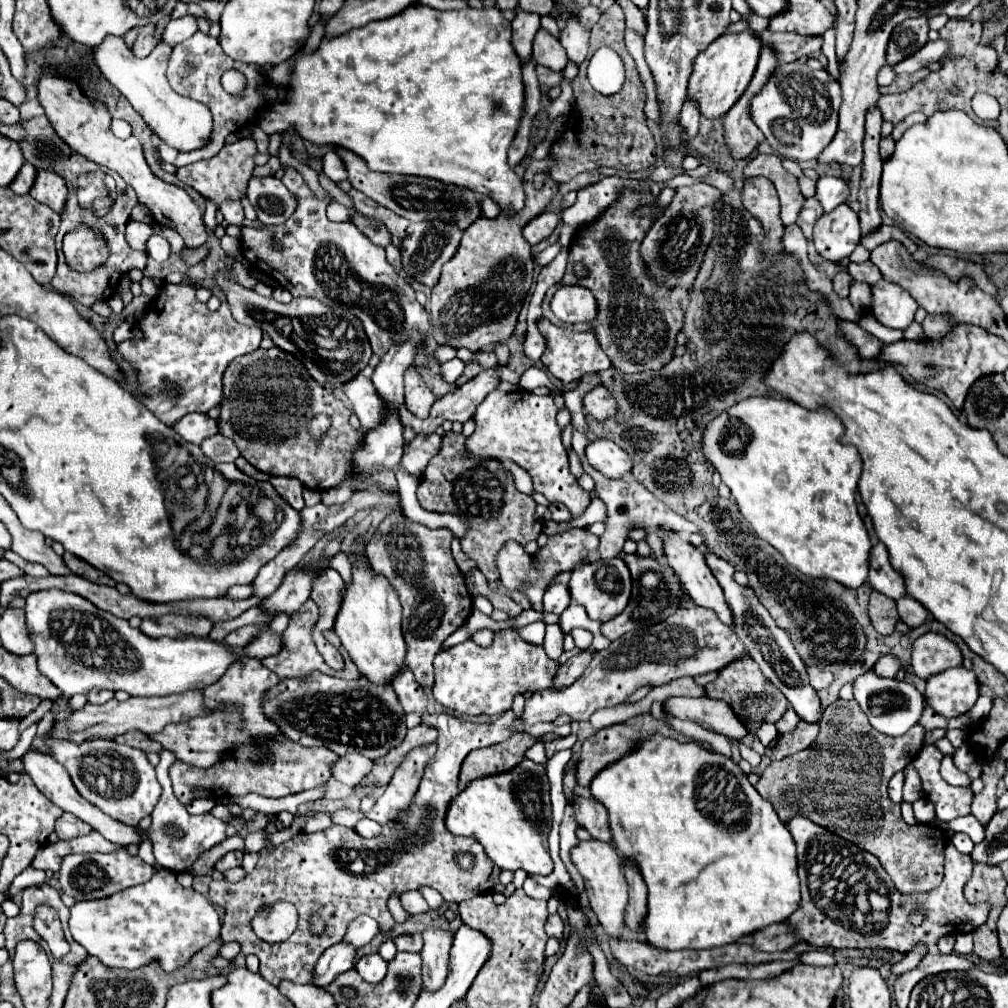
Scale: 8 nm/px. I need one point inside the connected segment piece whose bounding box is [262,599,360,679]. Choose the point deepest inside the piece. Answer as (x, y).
(299, 656)

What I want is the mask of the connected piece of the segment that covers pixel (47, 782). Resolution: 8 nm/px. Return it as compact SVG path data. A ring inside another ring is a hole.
M28 749L28 753L24 757L20 757L20 761L24 763L24 771L32 777L34 785L52 801L56 803L58 807L62 807L64 811L68 813L74 813L76 817L80 817L82 821L86 821L88 825L92 825L92 829L96 829L98 833L104 833L104 837L112 843L118 843L118 845L130 845L130 843L140 843L140 835L136 831L136 827L128 827L112 817L108 817L106 813L102 813L98 807L94 807L92 803L88 803L86 799L80 797L80 793L76 791L76 787L72 785L72 779L68 777L68 771L56 763L52 757L48 757L46 753L36 753L34 749Z

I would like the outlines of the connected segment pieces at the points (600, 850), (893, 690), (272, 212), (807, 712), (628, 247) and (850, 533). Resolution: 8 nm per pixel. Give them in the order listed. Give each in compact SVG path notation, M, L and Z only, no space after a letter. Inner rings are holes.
M588 839L588 841L578 841L578 845L572 847L570 859L576 865L576 869L580 871L580 875L584 877L586 895L588 895L592 911L598 915L600 925L604 927L604 931L608 935L620 937L622 927L624 927L624 911L626 911L626 903L628 903L628 885L624 879L620 855L612 849L610 843L600 841L600 839Z
M868 669L854 681L854 699L860 703L862 711L866 713L870 725L890 737L904 735L912 725L918 723L920 713L924 711L924 697L918 689L914 689L908 681L898 681L894 677L880 677L874 669Z
M252 177L248 181L246 197L250 199L258 219L266 225L284 223L296 209L294 195L276 177Z
M706 551L706 561L708 561L710 571L718 579L720 587L724 589L726 601L728 601L728 605L732 609L732 617L734 617L734 633L740 637L740 641L744 641L744 647L748 649L750 657L760 665L760 671L784 693L790 707L798 713L800 719L810 721L810 723L820 721L820 699L818 699L816 691L812 689L812 685L808 683L806 665L802 663L800 655L796 653L788 633L784 633L774 623L768 609L764 609L764 605L760 605L760 599L756 597L752 587L748 587L748 585L744 587L744 585L738 585L734 581L734 571L736 569L728 561L724 561L718 555L708 553L708 551Z
M626 189L602 215L600 219L596 219L596 223L590 223L586 227L580 227L572 239L570 245L570 257L568 257L568 267L566 267L566 275L562 277L560 285L564 283L580 283L584 287L588 287L594 297L598 299L598 319L590 325L592 331L598 337L598 343L602 347L602 351L610 357L612 367L620 369L622 373L640 373L640 371L656 371L662 369L664 365L670 363L672 359L672 351L676 347L676 335L680 333L682 325L684 325L684 315L678 307L678 303L670 301L670 291L662 285L658 285L656 281L652 281L644 271L644 263L640 259L638 247L640 241L644 239L648 227L652 225L652 219L662 211L656 209L652 215L648 217L636 217L634 209L640 205L652 205L654 197L650 193L636 193L632 189ZM574 263L582 263L588 269L588 277L576 277L574 275Z
M748 397L714 417L702 435L702 453L730 487L740 513L758 537L776 547L784 559L808 577L828 577L846 587L860 587L868 575L870 537L856 509L862 457L854 445L840 443L844 427L828 409L804 409L788 399Z

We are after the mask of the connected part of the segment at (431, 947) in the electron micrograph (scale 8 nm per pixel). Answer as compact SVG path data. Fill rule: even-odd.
M428 927L422 933L424 947L422 947L422 977L424 989L436 991L444 985L448 975L448 953L452 947L454 933L450 929Z

